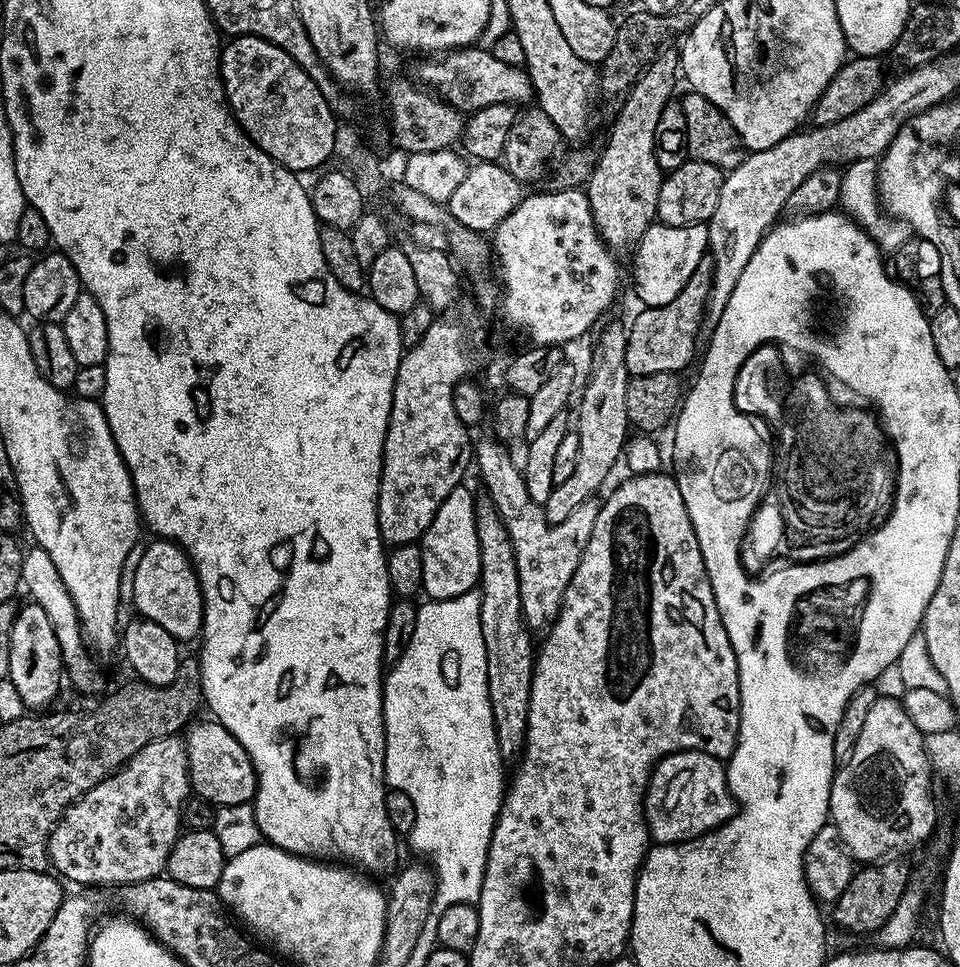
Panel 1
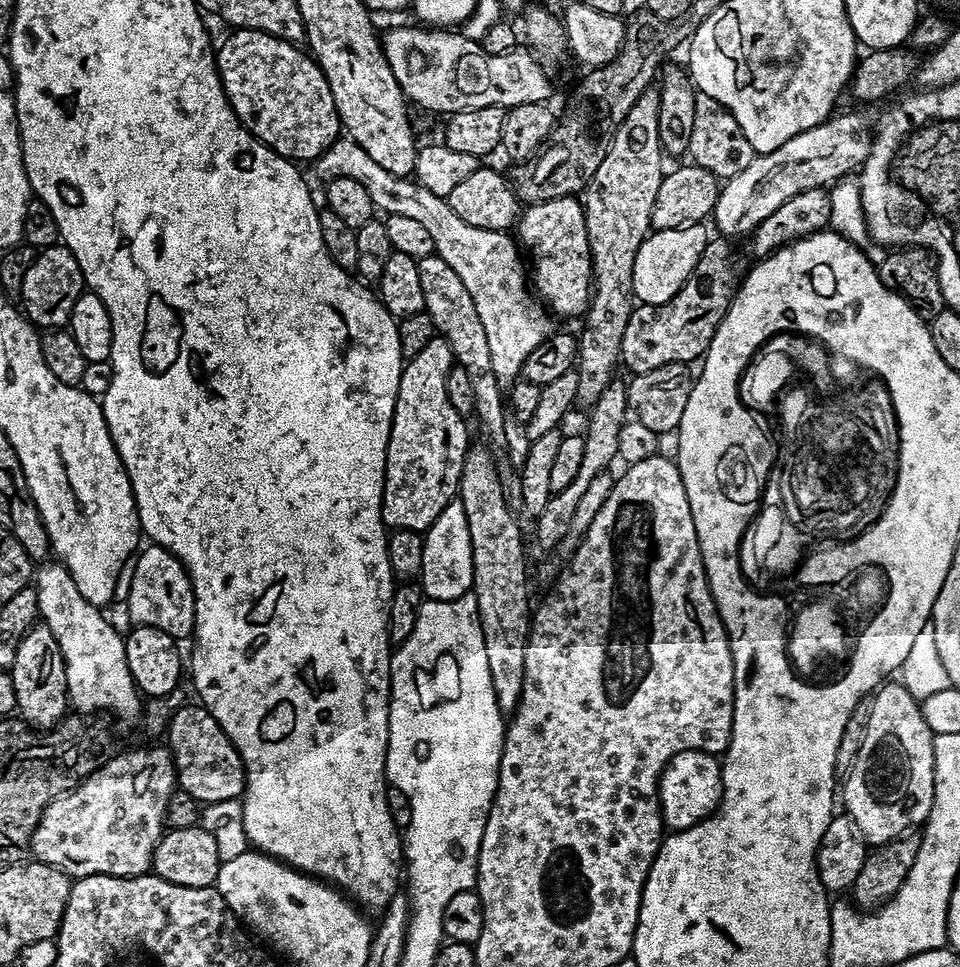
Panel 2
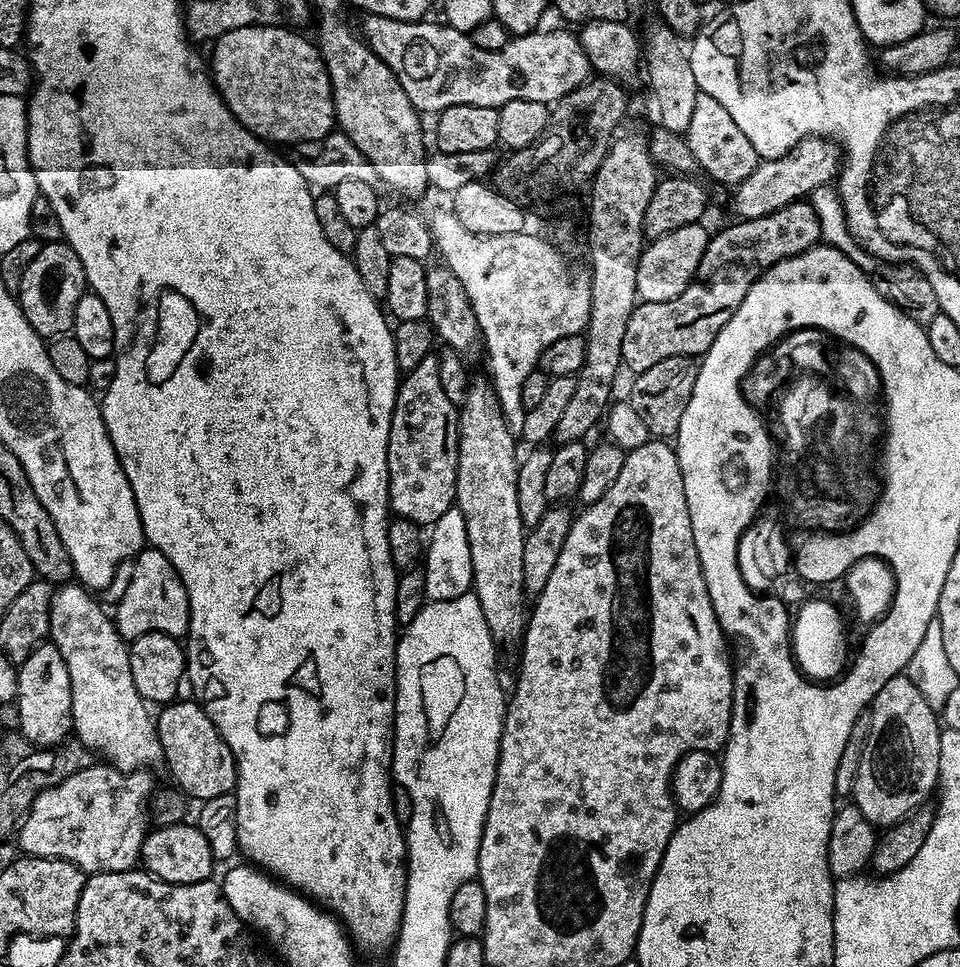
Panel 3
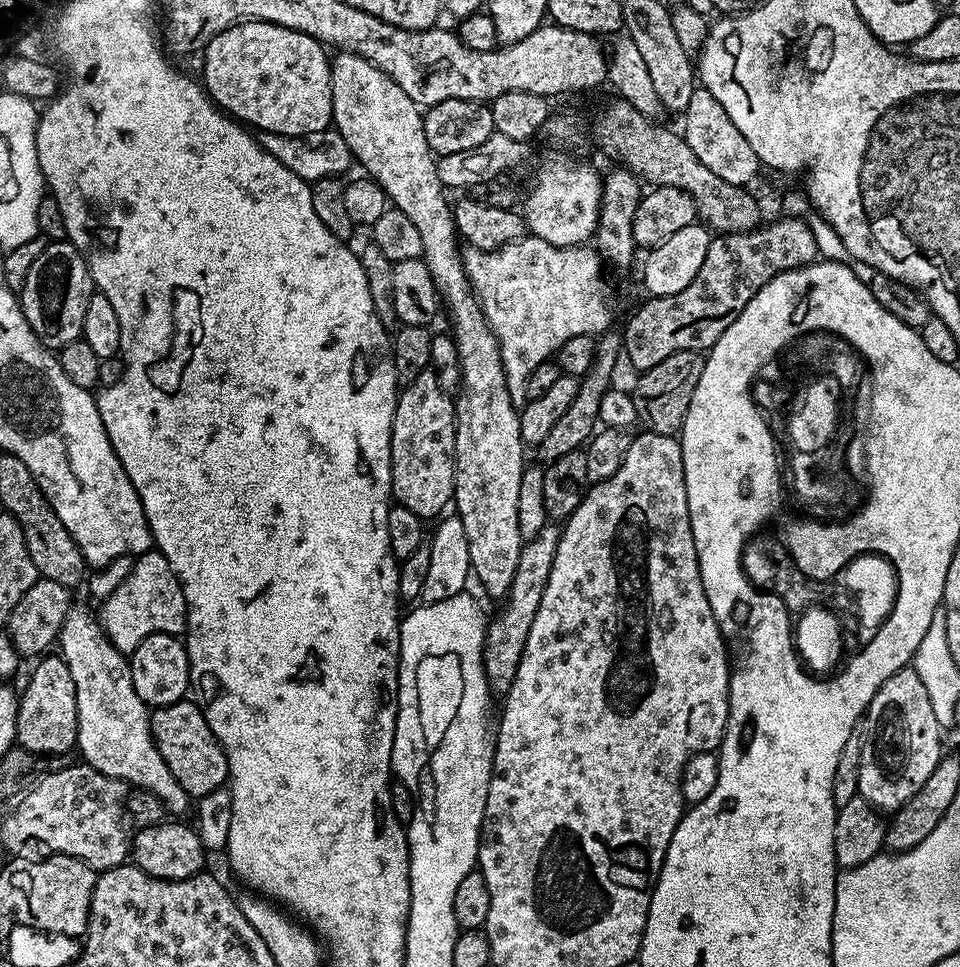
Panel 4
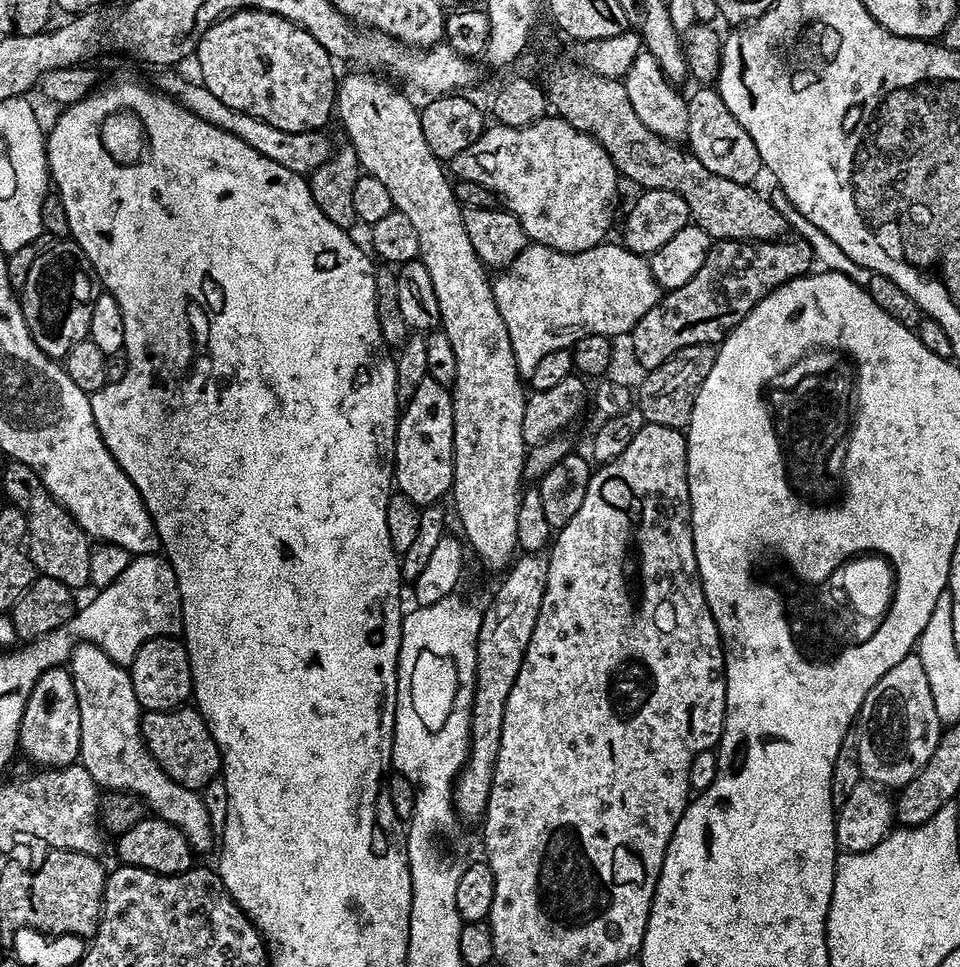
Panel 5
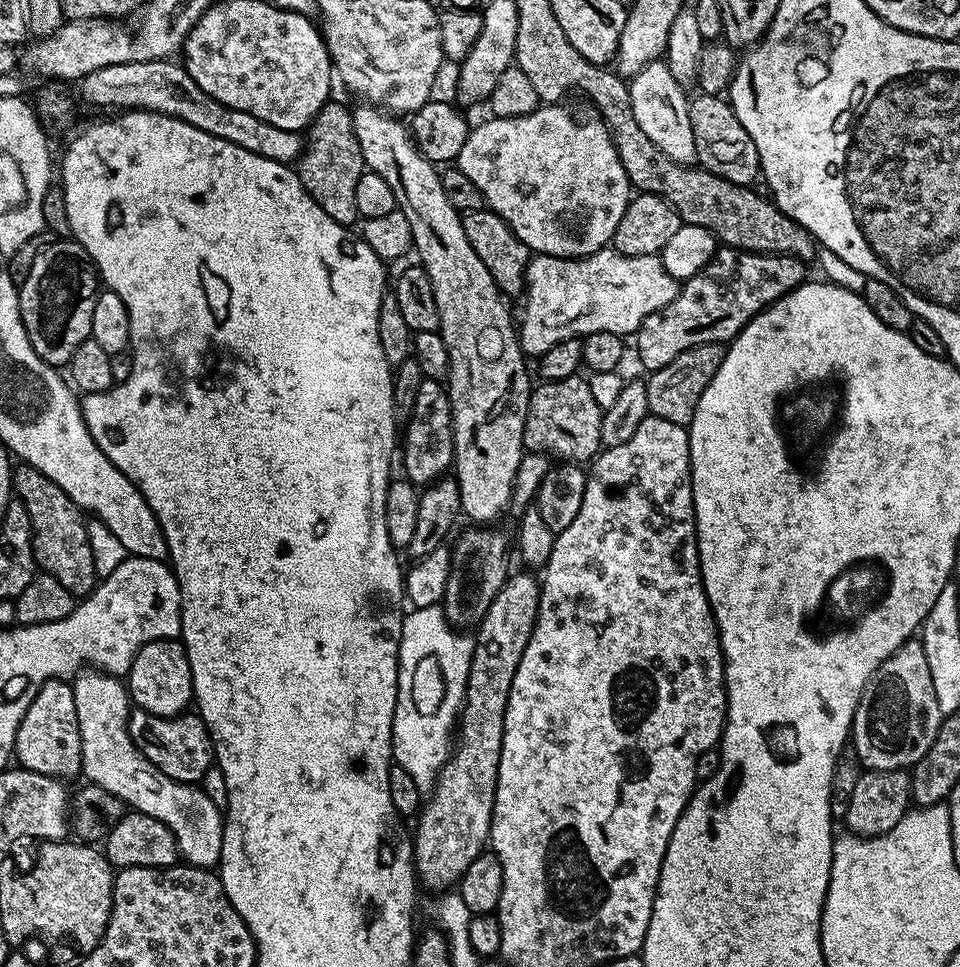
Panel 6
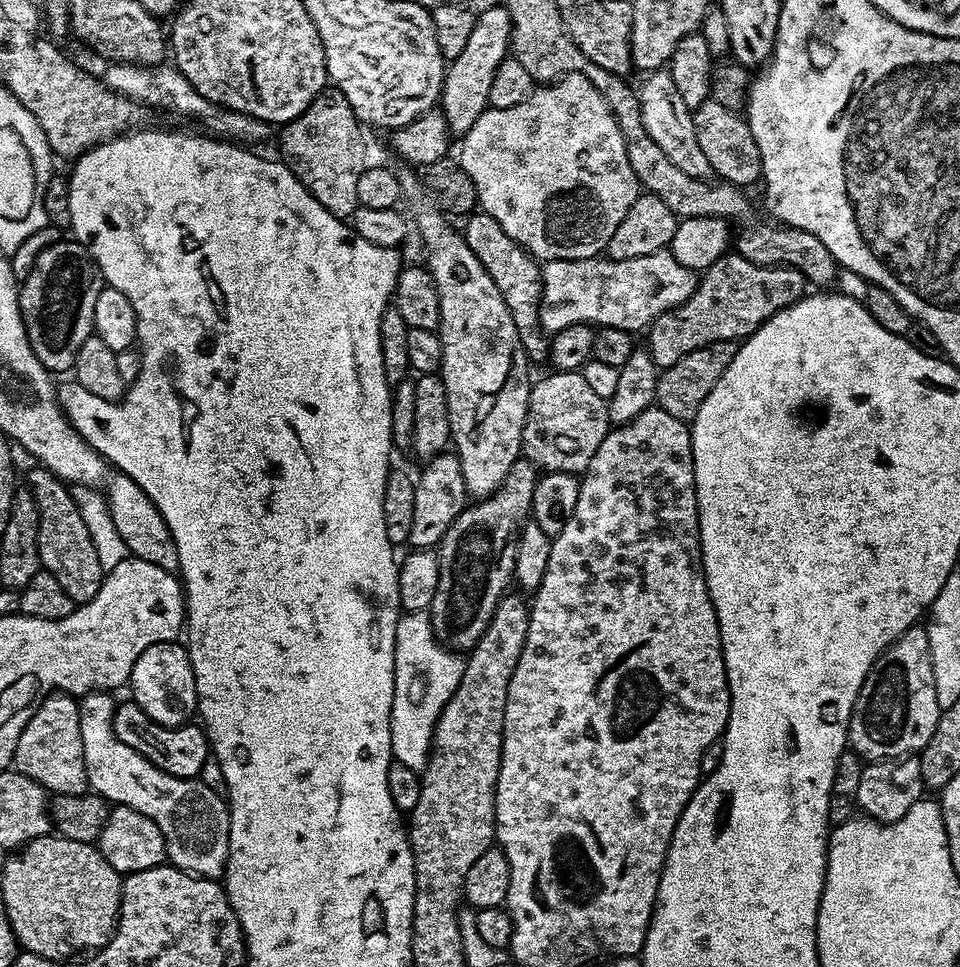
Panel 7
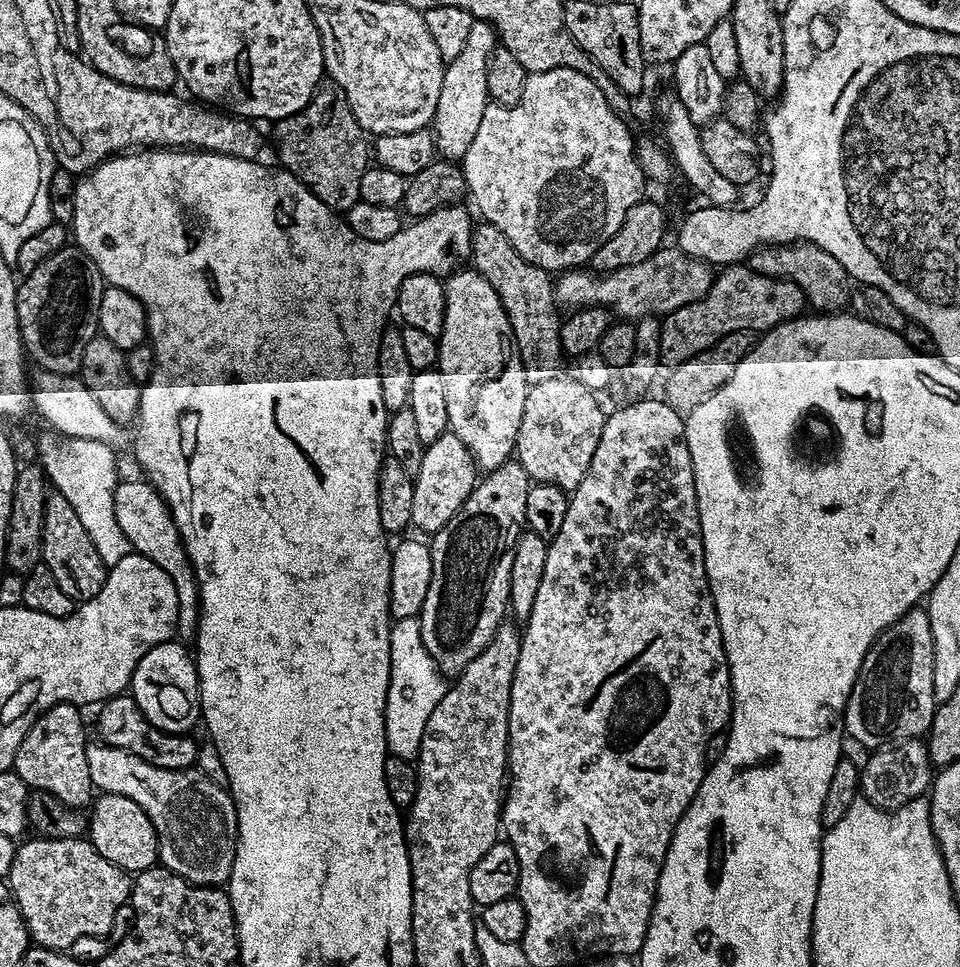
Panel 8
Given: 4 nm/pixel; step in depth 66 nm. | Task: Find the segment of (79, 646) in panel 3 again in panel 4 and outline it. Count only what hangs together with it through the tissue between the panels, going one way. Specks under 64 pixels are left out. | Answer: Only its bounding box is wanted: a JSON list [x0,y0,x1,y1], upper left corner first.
[58,611,190,813]

